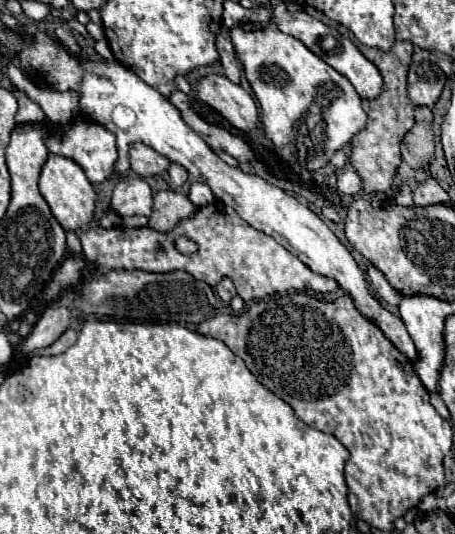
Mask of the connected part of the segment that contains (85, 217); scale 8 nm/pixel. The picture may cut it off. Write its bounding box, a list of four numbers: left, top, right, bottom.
[39,153,95,231]

